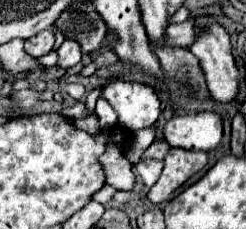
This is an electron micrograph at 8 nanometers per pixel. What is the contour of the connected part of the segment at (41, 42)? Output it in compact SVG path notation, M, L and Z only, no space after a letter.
M43 30L39 32L37 36L25 40L25 52L31 54L33 58L39 58L39 56L45 56L47 52L51 52L53 48L53 42L55 42L55 36L51 30Z

